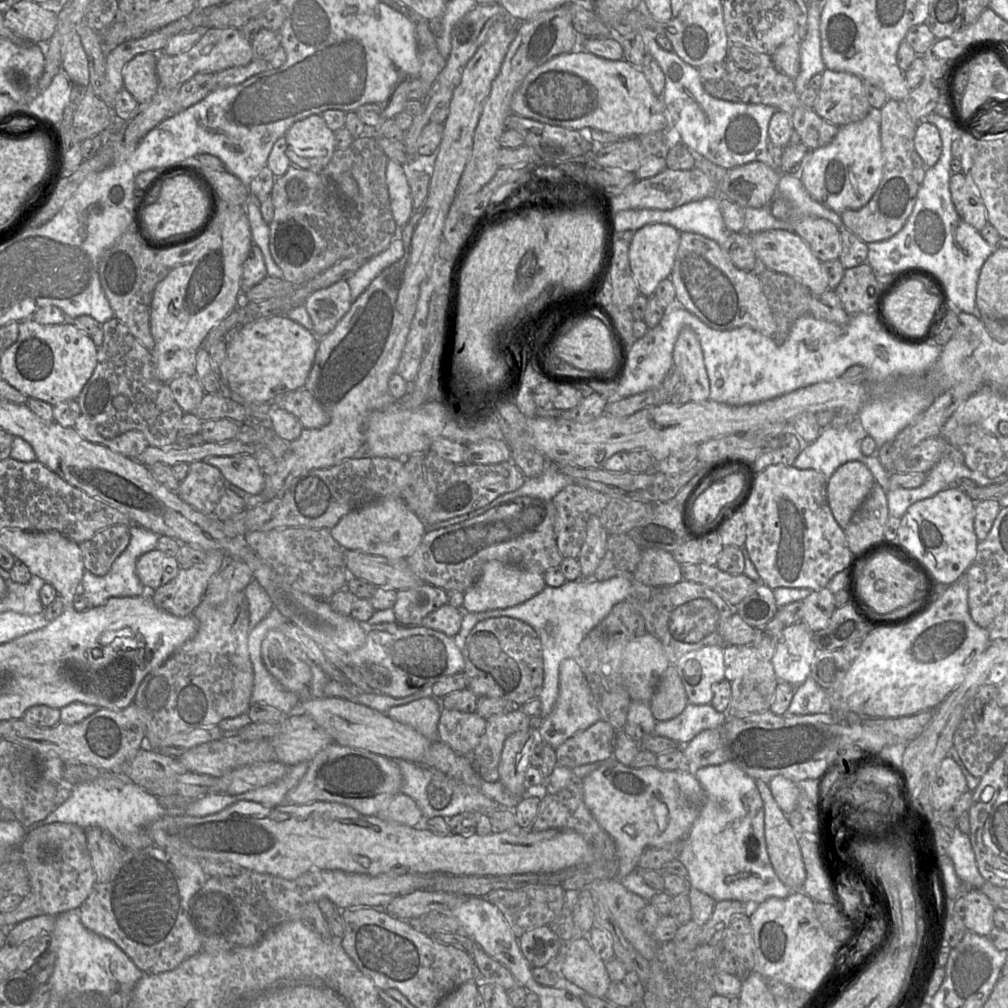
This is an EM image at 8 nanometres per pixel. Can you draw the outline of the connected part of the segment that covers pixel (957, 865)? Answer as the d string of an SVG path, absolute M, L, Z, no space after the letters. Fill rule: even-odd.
M958 827L953 830L947 855L953 861L956 874L966 888L980 889L986 882L978 870L969 836Z

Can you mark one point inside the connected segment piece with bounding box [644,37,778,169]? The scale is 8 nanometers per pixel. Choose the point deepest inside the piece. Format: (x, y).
(724, 132)

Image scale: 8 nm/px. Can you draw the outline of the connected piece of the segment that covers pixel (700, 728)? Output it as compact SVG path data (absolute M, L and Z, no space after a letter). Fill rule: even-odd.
M688 704L677 717L667 721L657 721L653 735L674 740L686 745L705 730L721 728L728 719L726 713L718 712L711 704Z

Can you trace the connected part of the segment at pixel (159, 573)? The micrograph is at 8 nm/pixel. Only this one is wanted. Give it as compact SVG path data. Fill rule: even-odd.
M156 549L144 553L136 562L138 578L148 593L174 579L180 569L175 557L168 556Z

